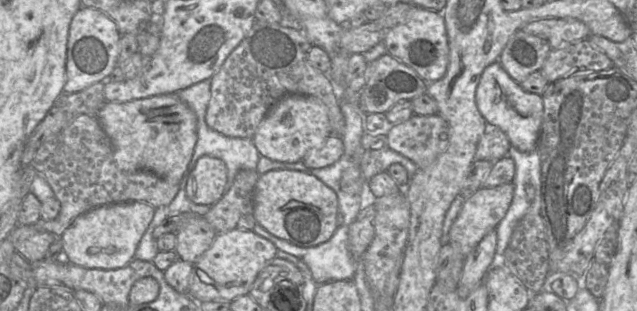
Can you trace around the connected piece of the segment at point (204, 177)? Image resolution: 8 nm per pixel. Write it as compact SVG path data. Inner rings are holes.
M200 157L186 183L186 196L198 205L213 206L227 191L227 168L215 157Z

